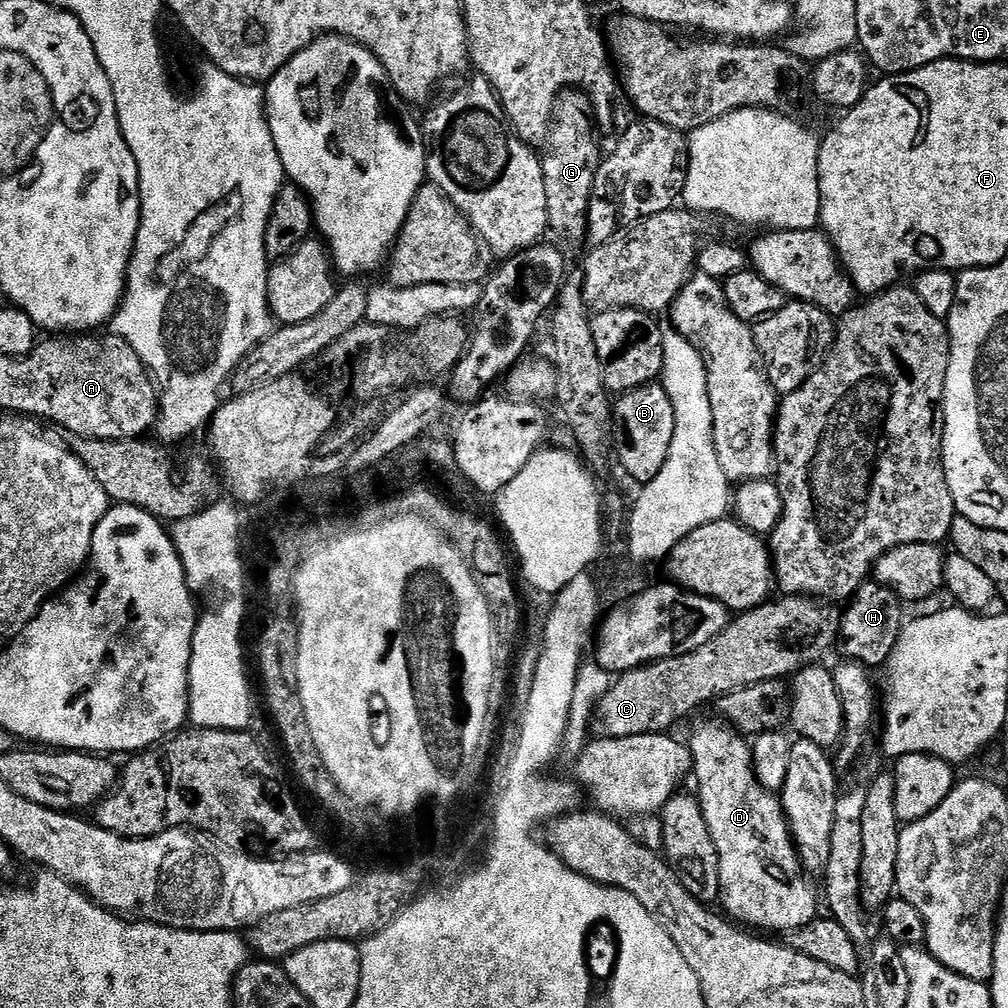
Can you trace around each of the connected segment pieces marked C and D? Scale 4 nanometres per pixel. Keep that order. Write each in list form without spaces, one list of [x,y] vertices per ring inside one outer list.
[[[785,595],[779,598],[780,600],[773,599],[748,612],[739,613],[729,621],[722,634],[686,655],[672,656],[670,659],[658,660],[621,673],[595,708],[594,724],[596,728],[598,726],[598,732],[608,738],[665,733],[704,702],[712,702],[760,682],[785,679],[805,666],[819,663],[821,657],[836,645],[840,635],[841,609],[835,603],[818,601],[813,597]]]
[[[704,720],[693,730],[690,747],[694,781],[700,787],[699,803],[718,852],[721,880],[718,900],[720,904],[724,903],[723,911],[737,925],[787,934],[817,919],[816,892],[808,881],[811,880],[809,873],[805,872],[800,862],[800,853],[796,850],[781,797],[775,791],[765,789],[755,774],[753,749],[749,741],[732,724],[716,720]]]

